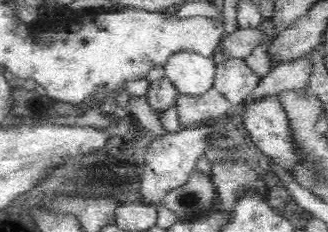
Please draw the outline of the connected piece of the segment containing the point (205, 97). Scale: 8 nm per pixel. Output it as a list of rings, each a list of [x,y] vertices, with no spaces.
[[[213,86],[202,94],[177,94],[177,112],[182,125],[191,125],[208,117],[225,114],[231,107],[230,101]]]

